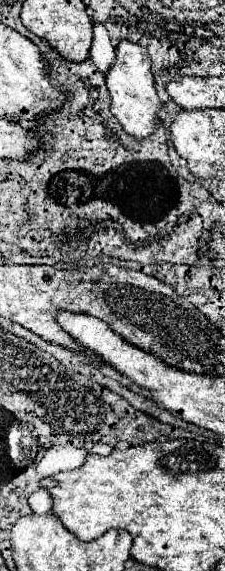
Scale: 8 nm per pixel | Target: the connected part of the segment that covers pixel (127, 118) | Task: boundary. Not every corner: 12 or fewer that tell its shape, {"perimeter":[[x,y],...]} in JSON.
{"perimeter":[[120,42],[106,74],[110,112],[134,140],[158,124],[148,52]]}

